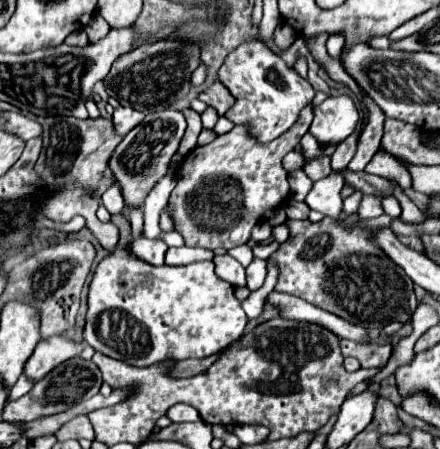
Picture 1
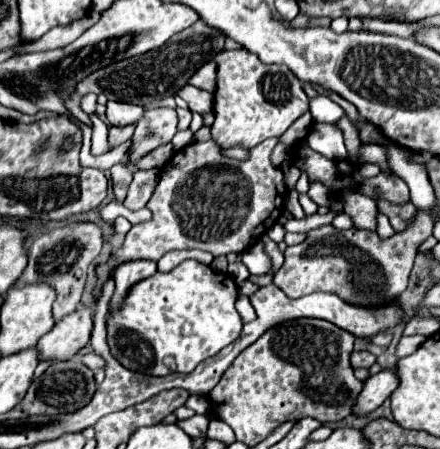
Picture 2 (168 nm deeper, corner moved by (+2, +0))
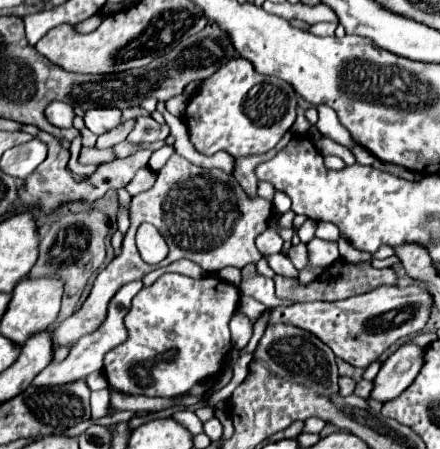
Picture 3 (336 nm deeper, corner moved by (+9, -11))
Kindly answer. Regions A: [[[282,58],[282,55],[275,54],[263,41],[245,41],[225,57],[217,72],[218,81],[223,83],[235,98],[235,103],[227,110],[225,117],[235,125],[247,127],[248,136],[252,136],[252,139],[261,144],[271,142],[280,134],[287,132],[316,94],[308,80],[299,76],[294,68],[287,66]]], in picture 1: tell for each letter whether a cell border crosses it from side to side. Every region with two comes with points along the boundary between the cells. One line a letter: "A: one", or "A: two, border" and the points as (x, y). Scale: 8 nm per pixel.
A: one

